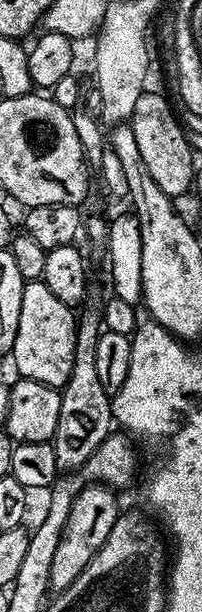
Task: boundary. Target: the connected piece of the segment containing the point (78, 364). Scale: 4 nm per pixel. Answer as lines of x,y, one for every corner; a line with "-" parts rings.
84,310
80,311
77,319
75,360
71,364
71,376
65,381
65,385
60,387
59,424
55,424
55,432
51,439
55,448
57,469
61,472
80,471
91,452
95,452
95,448
99,448
99,444
107,440
115,426
111,396
103,388
95,365
95,348
103,332
101,310

